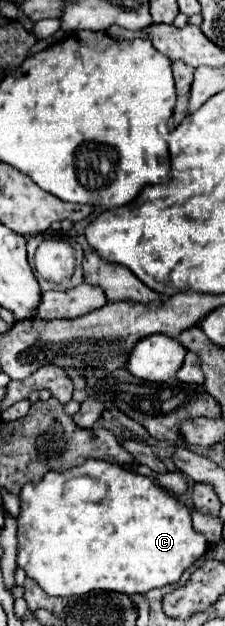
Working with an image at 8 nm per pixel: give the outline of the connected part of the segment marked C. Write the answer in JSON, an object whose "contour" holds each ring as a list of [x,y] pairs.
{"contour":[[[86,460],[82,466],[76,466],[68,472],[48,472],[42,482],[38,484],[26,484],[20,492],[22,498],[22,514],[18,518],[18,566],[26,570],[28,578],[34,578],[42,590],[50,596],[80,596],[94,590],[108,590],[108,592],[124,592],[126,596],[132,594],[146,594],[152,588],[162,588],[166,584],[174,584],[180,580],[186,568],[190,568],[204,552],[206,552],[206,538],[204,534],[196,532],[192,526],[190,510],[174,496],[170,496],[162,486],[158,486],[154,480],[122,468],[118,464],[110,464],[104,460]]]}

